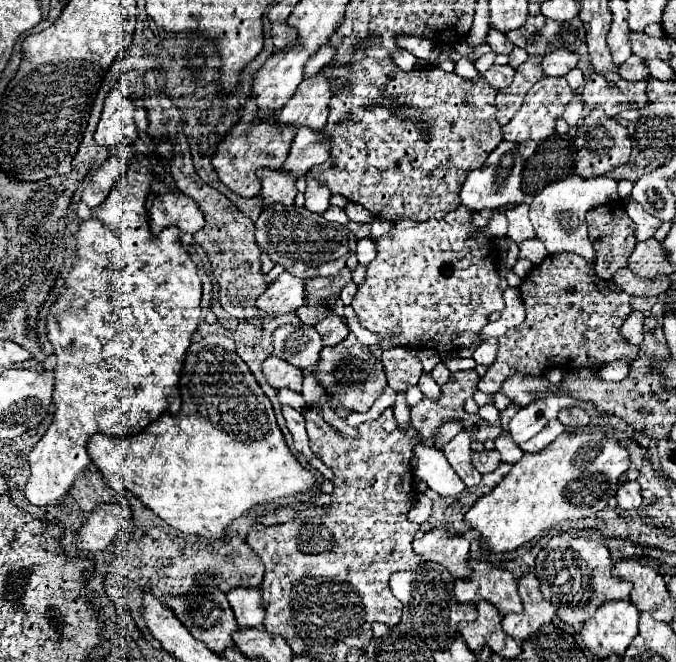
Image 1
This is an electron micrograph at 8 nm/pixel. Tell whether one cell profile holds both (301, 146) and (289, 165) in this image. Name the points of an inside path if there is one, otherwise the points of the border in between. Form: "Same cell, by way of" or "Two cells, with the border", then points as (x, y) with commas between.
Same cell, by way of (296, 153)

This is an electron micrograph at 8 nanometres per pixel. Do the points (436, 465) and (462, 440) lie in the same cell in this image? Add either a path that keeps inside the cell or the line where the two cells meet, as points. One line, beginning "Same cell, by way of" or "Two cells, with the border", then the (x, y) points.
Two cells, with the border (443, 450), (448, 463), (454, 469), (455, 474), (458, 474), (459, 478), (462, 479), (464, 485), (467, 485), (467, 488)

